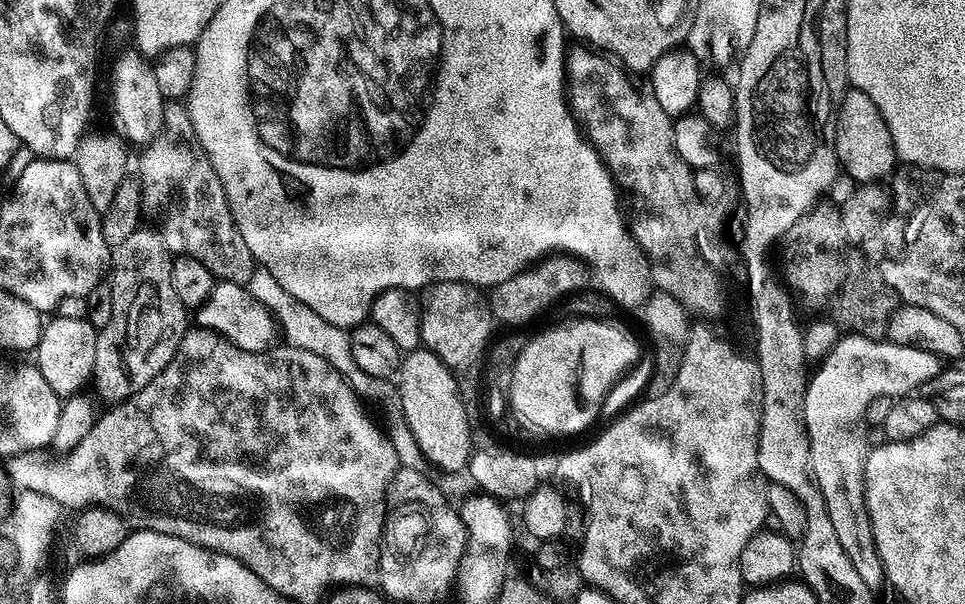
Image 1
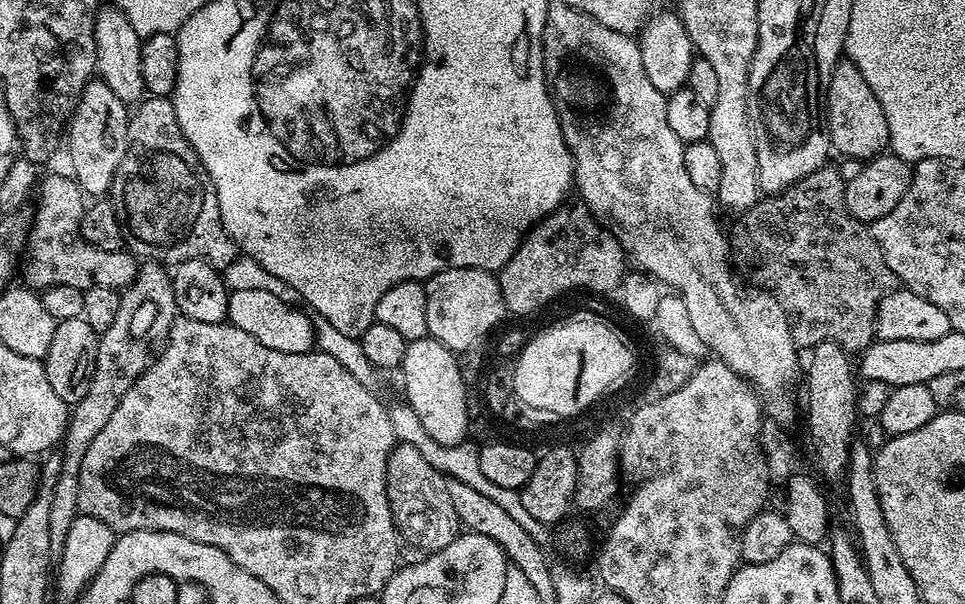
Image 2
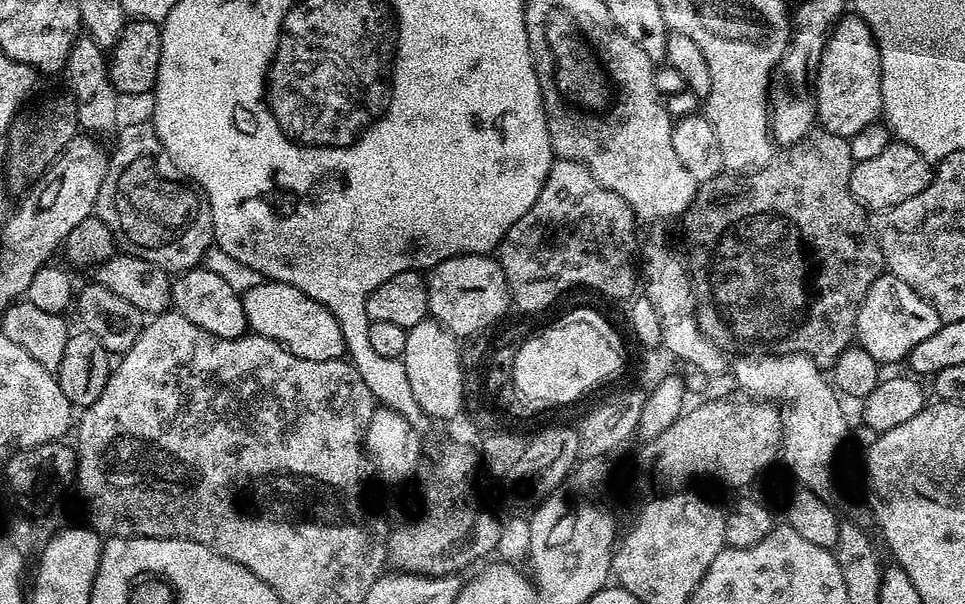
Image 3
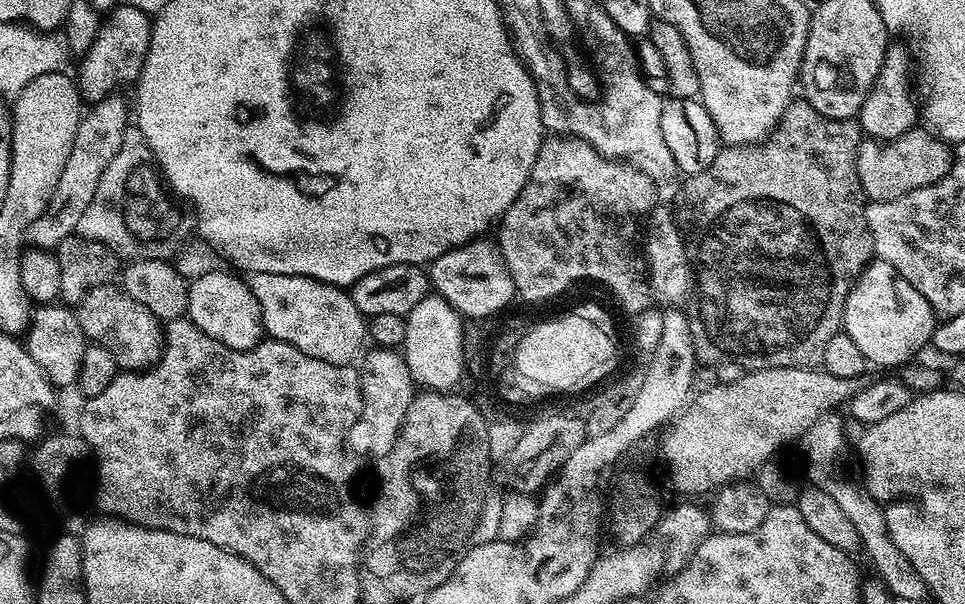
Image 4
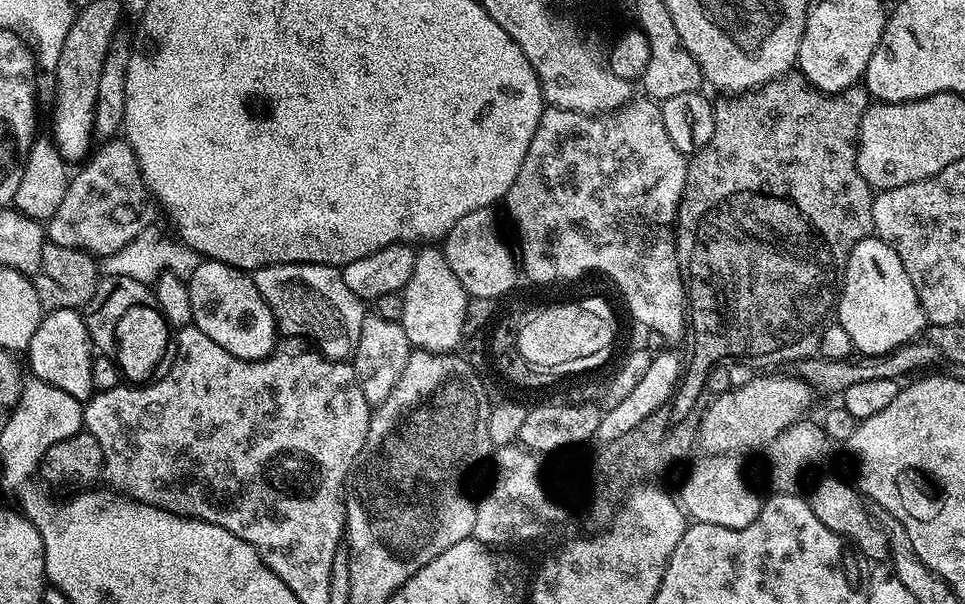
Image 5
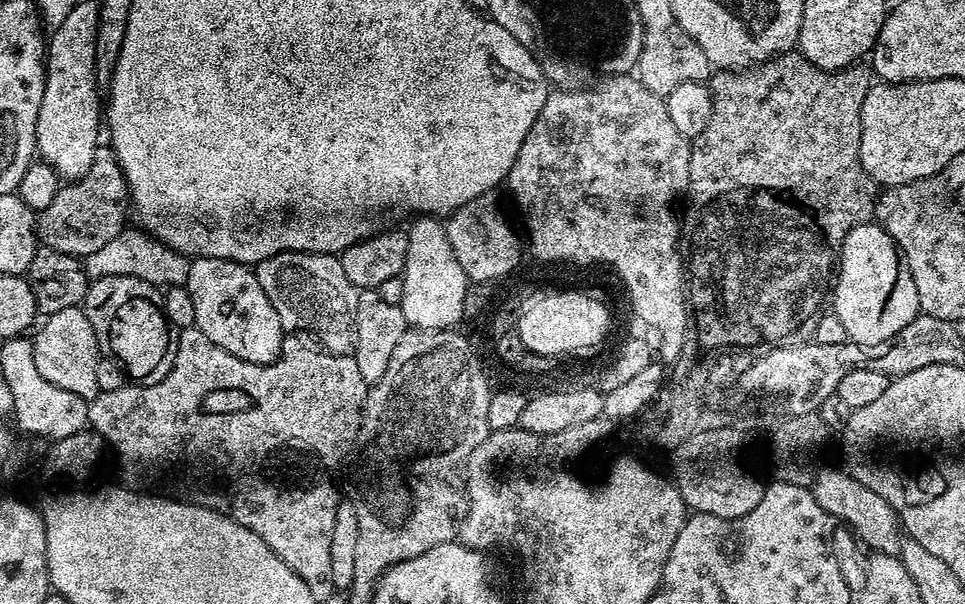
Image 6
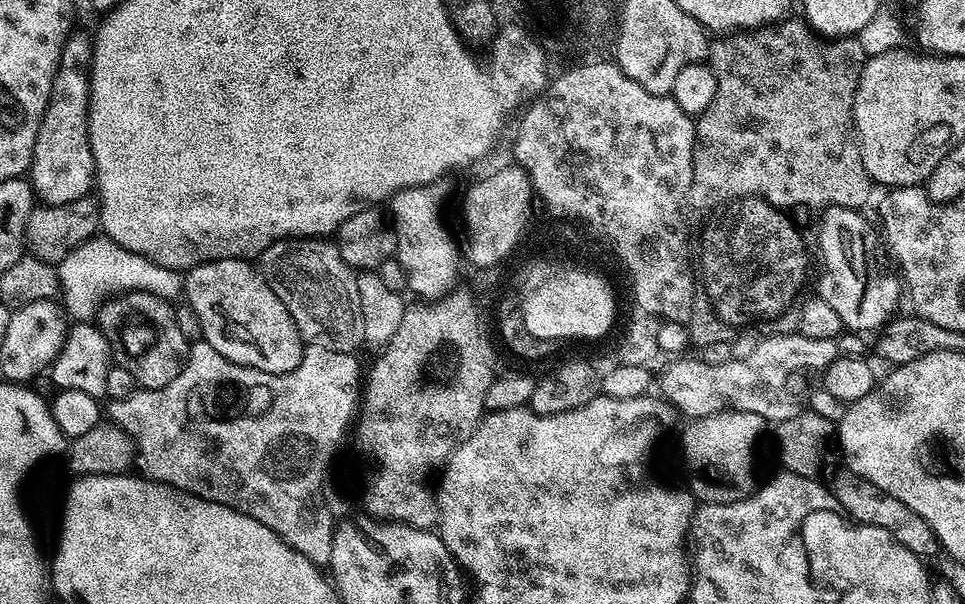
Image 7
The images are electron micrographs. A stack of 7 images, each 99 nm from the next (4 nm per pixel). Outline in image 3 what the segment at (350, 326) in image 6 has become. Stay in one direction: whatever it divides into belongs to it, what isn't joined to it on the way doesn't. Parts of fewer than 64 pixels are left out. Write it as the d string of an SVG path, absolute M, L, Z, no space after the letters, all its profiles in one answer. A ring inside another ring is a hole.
M265 279L242 294L248 327L255 335L277 340L298 358L339 360L345 355L344 334L332 311L293 284Z

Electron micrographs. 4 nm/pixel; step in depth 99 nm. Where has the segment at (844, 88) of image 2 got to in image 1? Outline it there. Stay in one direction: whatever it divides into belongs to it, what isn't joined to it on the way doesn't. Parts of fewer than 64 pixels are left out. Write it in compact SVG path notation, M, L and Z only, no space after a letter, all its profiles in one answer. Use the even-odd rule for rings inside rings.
M849 87L844 97L838 101L836 109L836 159L839 167L856 180L857 185L884 182L893 175L898 164L896 147L890 138L886 118L878 114L878 106L862 94L862 90Z

